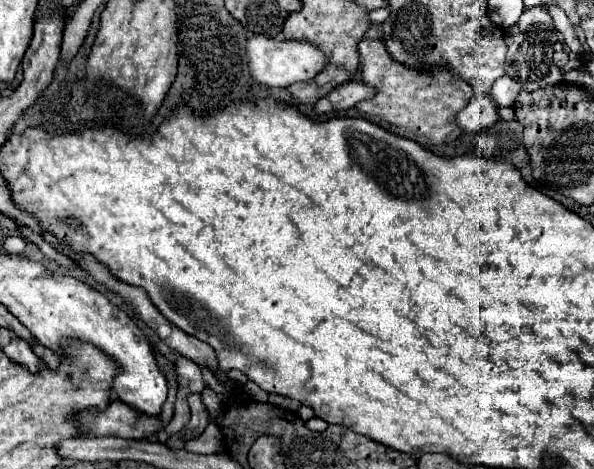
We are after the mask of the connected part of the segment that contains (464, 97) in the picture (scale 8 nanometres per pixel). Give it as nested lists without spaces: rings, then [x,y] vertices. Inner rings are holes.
[[[362,39],[358,53],[362,61],[360,81],[376,89],[376,95],[370,101],[356,105],[358,113],[378,117],[390,125],[426,137],[432,145],[452,143],[462,133],[452,121],[456,121],[456,113],[474,97],[472,85],[452,79],[452,75],[416,75],[416,71],[408,71],[408,67],[400,67],[400,63],[392,61],[384,43],[378,39]]]

